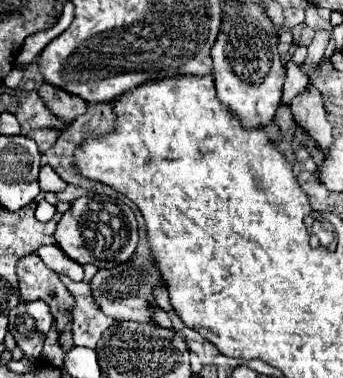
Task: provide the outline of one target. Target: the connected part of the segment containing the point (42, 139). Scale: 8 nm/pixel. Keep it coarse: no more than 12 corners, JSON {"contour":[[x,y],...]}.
{"contour":[[36,129],[26,137],[38,143],[40,153],[46,153],[56,143],[60,131]]}

